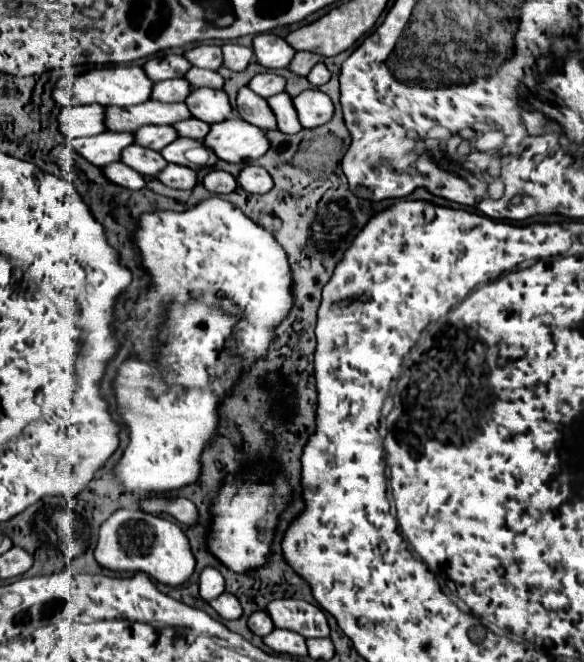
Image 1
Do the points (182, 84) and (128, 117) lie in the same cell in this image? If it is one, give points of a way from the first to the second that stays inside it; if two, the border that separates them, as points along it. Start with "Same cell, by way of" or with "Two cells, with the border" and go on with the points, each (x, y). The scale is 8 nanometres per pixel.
Two cells, with the border (151, 99), (156, 99), (157, 101), (165, 103), (185, 102)

